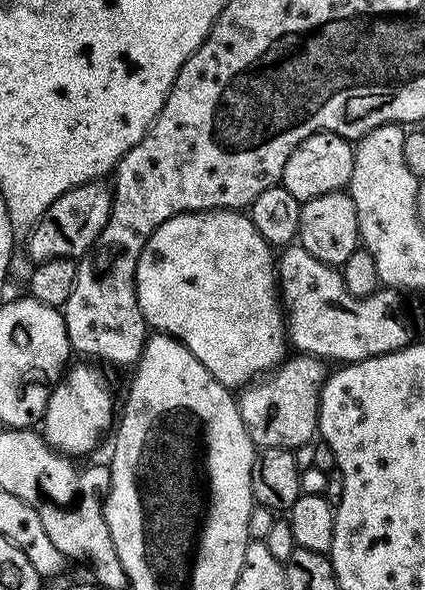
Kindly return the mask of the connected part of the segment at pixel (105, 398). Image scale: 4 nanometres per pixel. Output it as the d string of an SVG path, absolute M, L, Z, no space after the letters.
M95 363L72 364L60 376L55 389L49 395L47 409L41 418L41 436L54 452L83 459L99 445L103 432L116 420L115 401L111 398L111 385Z

